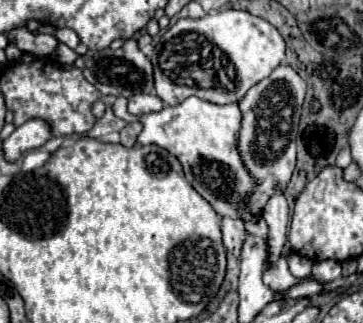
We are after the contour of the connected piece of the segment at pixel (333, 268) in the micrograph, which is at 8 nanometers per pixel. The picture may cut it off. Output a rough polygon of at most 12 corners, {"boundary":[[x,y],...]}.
{"boundary":[[339,261],[313,263],[311,275],[317,281],[341,277]]}

